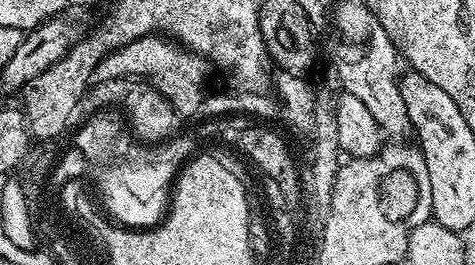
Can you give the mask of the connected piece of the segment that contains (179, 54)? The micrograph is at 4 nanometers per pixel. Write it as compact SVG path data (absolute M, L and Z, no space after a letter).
M150 35L135 39L106 55L97 64L96 76L102 81L117 73L145 73L157 81L163 95L172 98L181 109L190 114L200 96L201 81L204 81L205 69L209 64L205 58L164 35Z

